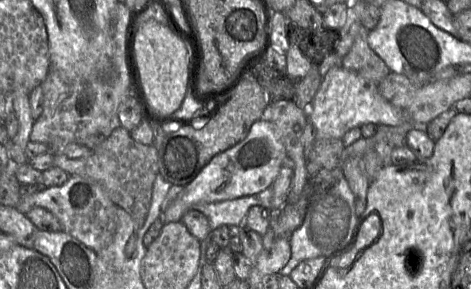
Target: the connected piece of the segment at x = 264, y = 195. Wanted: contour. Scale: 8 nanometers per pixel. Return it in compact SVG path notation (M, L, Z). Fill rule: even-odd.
M271 186L258 194L238 199L212 203L198 203L192 207L203 213L209 221L211 230L220 226L241 226L252 206L270 209L273 190Z

